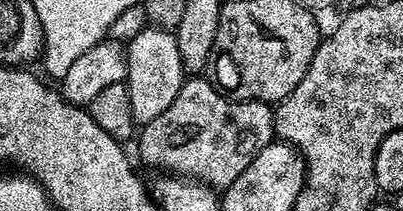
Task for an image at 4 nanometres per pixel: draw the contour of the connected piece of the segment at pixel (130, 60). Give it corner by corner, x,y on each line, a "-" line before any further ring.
146,25
139,36
127,44
125,53
125,81
127,92
131,92
131,112
139,124
155,120
171,108
179,88
184,84
187,71
180,59
179,44
174,31
162,30
160,26

